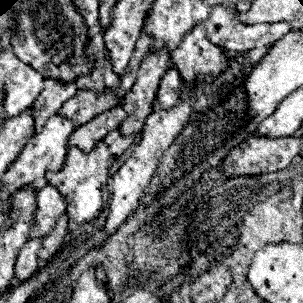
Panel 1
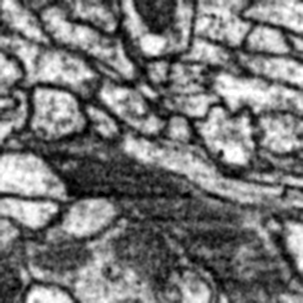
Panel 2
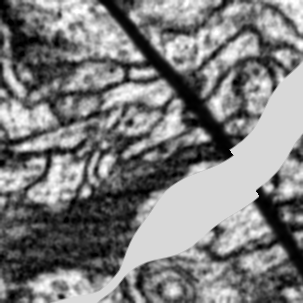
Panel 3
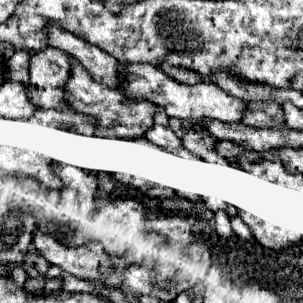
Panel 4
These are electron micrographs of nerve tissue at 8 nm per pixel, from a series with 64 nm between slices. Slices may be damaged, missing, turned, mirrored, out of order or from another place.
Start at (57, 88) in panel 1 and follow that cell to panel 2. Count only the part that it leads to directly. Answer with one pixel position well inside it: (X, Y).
(216, 57)

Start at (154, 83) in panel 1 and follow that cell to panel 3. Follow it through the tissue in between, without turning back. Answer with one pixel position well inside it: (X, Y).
(170, 128)

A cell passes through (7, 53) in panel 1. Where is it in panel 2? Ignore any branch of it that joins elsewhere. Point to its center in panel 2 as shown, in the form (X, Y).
(217, 11)

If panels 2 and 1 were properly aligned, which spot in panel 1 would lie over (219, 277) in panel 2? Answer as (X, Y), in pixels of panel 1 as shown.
(175, 293)

